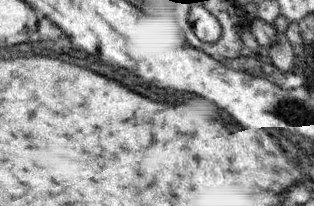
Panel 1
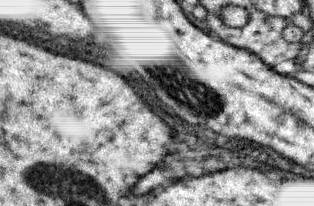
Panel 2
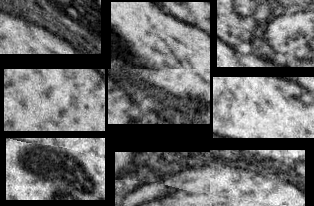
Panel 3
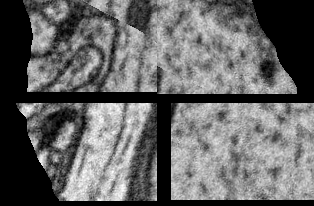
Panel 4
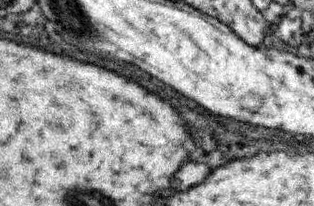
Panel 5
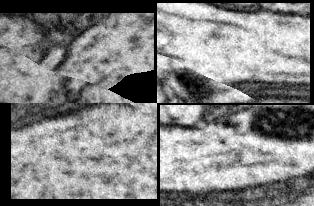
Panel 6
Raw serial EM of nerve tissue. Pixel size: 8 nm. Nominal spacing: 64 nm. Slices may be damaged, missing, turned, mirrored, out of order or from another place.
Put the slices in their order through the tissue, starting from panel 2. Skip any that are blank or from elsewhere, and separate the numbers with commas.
2, 3, 5, 6, 4, 1

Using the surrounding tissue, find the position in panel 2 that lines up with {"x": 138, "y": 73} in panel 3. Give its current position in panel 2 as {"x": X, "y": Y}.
{"x": 191, "y": 108}

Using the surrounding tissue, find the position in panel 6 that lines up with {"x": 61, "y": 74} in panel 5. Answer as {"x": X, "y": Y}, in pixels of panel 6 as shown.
{"x": 80, "y": 138}

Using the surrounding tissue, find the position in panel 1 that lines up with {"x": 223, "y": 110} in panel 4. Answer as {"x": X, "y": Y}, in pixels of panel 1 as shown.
{"x": 119, "y": 150}

